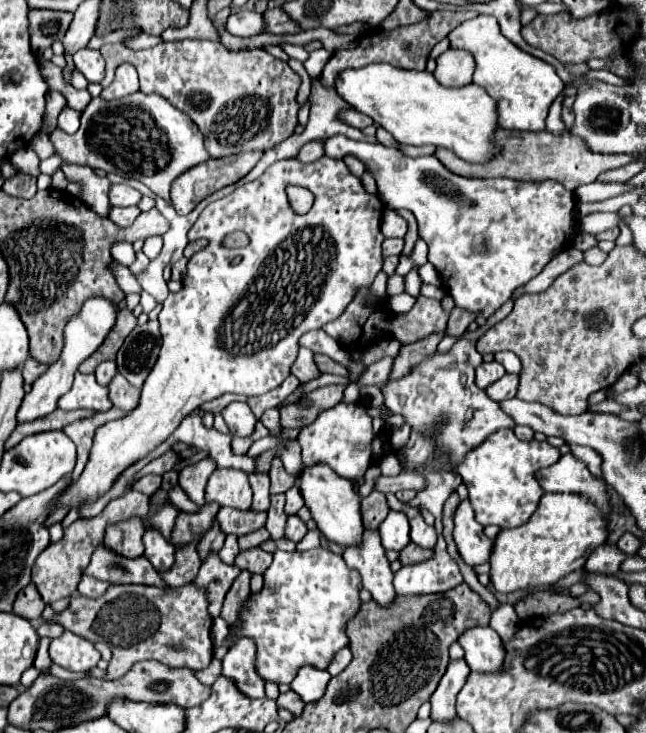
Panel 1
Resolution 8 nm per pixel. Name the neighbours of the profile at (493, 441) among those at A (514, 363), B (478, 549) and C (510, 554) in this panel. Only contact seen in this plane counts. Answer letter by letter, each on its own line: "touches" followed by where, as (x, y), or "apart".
A: apart
B: touches (474, 513)
C: touches (529, 517)

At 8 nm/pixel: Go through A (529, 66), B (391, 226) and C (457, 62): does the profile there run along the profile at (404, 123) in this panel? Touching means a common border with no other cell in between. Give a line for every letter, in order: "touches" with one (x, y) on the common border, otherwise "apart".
A: touches (491, 98)
B: apart
C: touches (447, 85)

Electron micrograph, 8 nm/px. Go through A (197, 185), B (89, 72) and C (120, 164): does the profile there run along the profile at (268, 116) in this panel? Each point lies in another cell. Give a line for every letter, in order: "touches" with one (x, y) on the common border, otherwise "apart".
A: touches (237, 152)
B: touches (104, 65)
C: touches (183, 112)

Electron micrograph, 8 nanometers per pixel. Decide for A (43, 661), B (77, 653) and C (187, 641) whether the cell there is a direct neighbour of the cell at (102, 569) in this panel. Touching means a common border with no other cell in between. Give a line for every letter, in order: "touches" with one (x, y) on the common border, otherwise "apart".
A: apart
B: apart
C: touches (139, 584)

